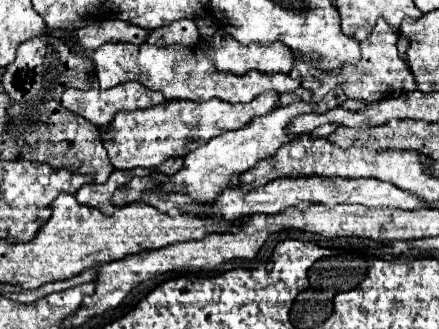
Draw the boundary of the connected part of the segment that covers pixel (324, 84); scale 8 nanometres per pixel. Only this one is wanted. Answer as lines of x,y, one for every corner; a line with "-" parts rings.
377,20
371,36
361,42
363,60
357,66
339,68
335,72
319,72
313,64
305,64
305,60
301,60
301,56
295,56
295,68
293,68
291,76
301,78
303,88
311,90
313,104
317,104
329,90
333,90
337,86
345,92
347,98
363,100
363,102
379,102
381,98
391,98
391,96
399,96
405,92
415,92
417,84
397,52
397,40
399,40
399,32
395,32
395,28
389,26
385,20

